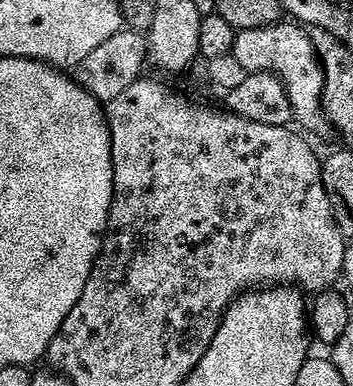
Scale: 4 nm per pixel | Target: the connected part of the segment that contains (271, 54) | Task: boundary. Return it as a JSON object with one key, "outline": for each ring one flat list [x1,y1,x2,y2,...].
{"outline":[[282,20,273,23,272,26,260,26,259,28,247,28,239,30,233,36,232,54,239,64,243,64,246,72,256,72,265,70,268,74,273,74,278,81,285,86,285,92,289,97,289,103,293,109,293,118,298,127,306,126,309,130,326,129,327,119,324,110,321,108,321,89,325,83,325,71,319,61,319,50,313,47,313,42,309,39,310,31,304,25,293,20]]}

